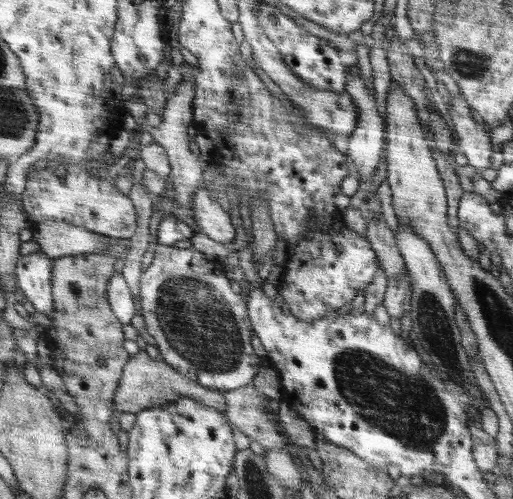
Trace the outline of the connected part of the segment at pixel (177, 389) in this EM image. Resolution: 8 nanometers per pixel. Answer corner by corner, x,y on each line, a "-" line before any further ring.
145,349
131,356
131,360
124,366
123,378
115,392
115,410
124,413
141,412
163,403
175,402
179,397
190,398
205,406
216,408
222,413
225,410
225,399
222,390
201,386
198,382
179,374
164,360
153,360

